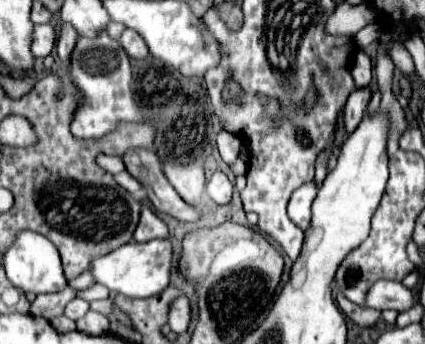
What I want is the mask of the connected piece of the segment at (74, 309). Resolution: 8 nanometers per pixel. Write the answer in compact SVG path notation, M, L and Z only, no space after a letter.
M77 297L77 299L73 299L73 301L65 307L65 317L77 321L77 319L81 319L87 311L89 311L89 303L87 303L85 299L79 299L79 297Z

